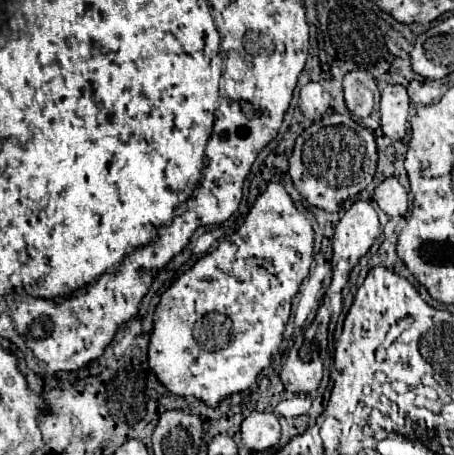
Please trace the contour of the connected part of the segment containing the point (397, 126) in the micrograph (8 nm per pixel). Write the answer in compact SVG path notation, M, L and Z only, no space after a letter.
M386 85L380 101L380 127L386 137L400 141L406 135L410 99L406 87Z

